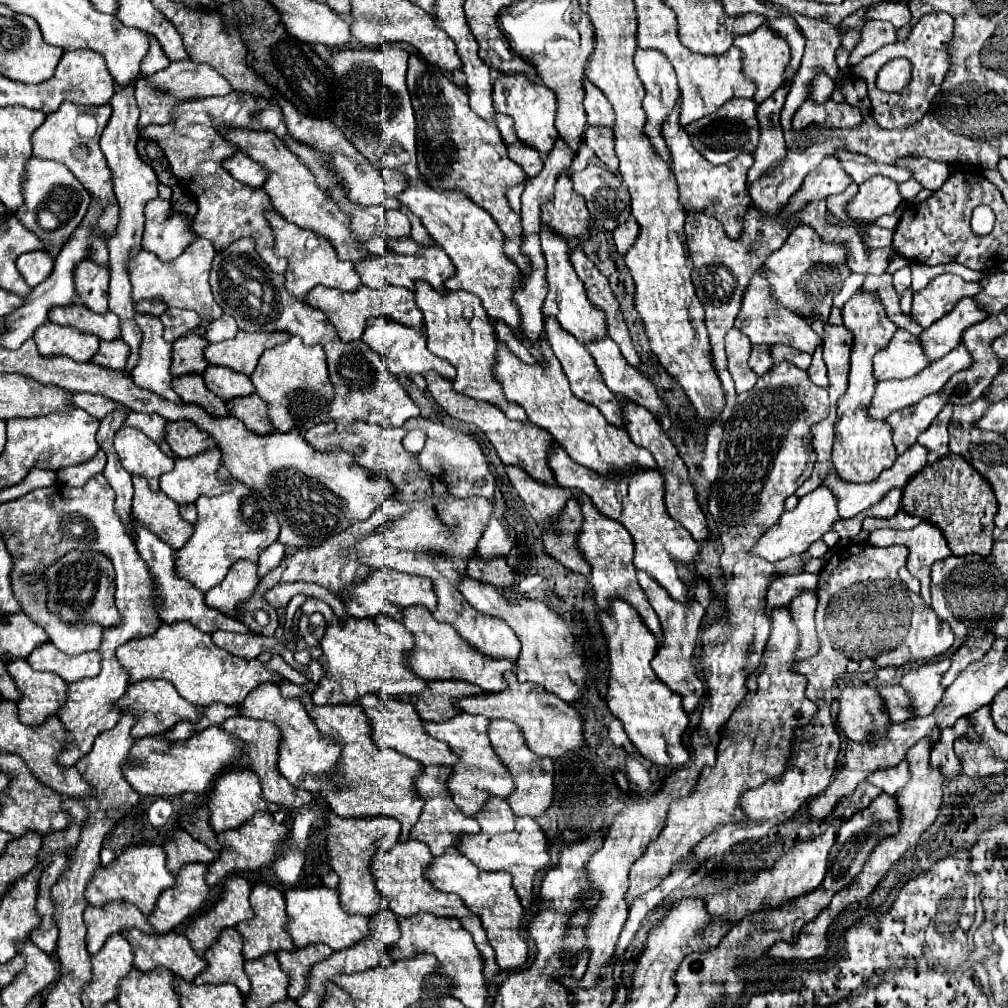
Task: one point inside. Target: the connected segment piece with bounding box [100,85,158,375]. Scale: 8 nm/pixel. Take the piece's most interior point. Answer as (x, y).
(135, 183)

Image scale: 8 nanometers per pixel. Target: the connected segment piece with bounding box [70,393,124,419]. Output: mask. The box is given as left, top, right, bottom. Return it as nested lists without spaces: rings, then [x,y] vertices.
[[[70,393],[70,401],[74,407],[80,407],[94,415],[96,419],[102,419],[106,413],[114,409],[124,409],[124,405],[104,397],[104,395],[94,395],[94,393]]]

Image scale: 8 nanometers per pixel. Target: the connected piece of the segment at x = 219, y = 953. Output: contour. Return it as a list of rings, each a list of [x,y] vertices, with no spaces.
[[[224,929],[220,935],[220,941],[206,951],[204,959],[208,961],[208,969],[194,979],[196,985],[234,983],[240,989],[240,993],[248,997],[250,979],[246,977],[246,971],[244,971],[242,935],[236,929]]]

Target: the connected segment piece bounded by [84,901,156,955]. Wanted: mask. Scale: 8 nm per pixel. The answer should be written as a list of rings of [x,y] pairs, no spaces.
[[[122,901],[108,903],[106,907],[88,905],[88,909],[84,911],[84,923],[88,927],[86,947],[90,955],[96,955],[110,935],[122,933],[126,929],[140,929],[142,933],[156,933],[150,927],[148,917],[136,905],[122,903]]]

